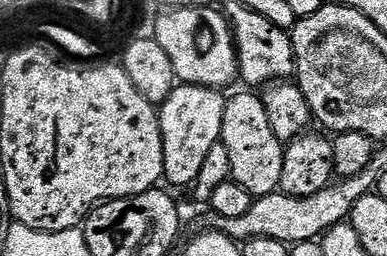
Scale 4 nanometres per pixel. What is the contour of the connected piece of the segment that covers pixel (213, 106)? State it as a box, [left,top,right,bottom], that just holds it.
[160,84,227,186]

